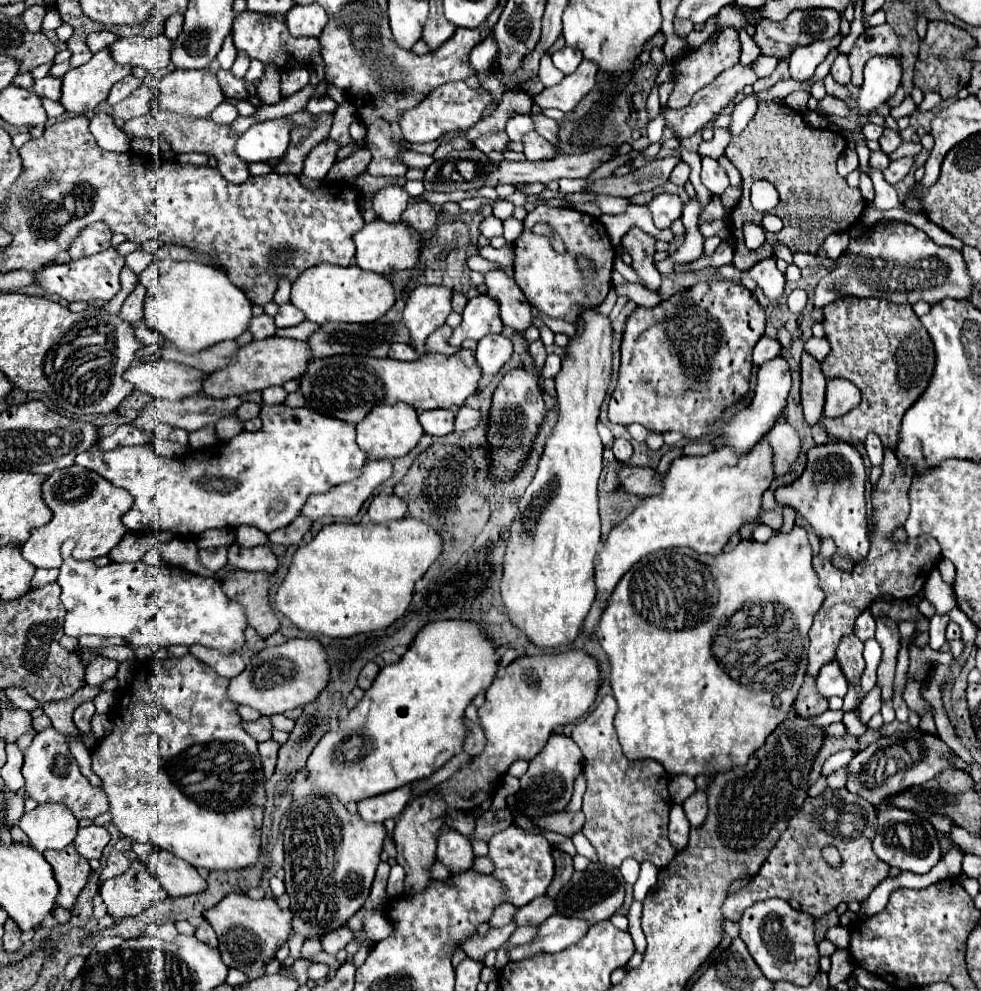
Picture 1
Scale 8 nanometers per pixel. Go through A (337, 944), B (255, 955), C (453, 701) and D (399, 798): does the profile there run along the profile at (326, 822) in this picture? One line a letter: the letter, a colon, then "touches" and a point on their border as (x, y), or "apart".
A: touches (330, 931)
B: touches (291, 920)
C: touches (331, 794)
D: touches (367, 822)

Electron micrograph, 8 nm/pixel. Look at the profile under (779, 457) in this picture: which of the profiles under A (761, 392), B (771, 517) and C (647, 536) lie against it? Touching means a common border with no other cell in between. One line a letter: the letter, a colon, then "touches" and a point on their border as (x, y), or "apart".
A: touches (772, 427)
B: apart
C: touches (772, 455)

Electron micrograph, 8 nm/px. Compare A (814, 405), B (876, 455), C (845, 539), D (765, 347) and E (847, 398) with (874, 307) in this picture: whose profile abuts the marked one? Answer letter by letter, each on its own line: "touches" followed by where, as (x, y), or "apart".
A: touches (822, 371)
B: touches (878, 438)
C: touches (843, 441)
D: apart
E: touches (852, 384)

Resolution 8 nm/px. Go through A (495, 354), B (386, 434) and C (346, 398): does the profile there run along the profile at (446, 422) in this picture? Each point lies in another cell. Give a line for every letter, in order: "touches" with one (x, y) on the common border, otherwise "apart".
A: apart
B: touches (420, 423)
C: touches (432, 409)

